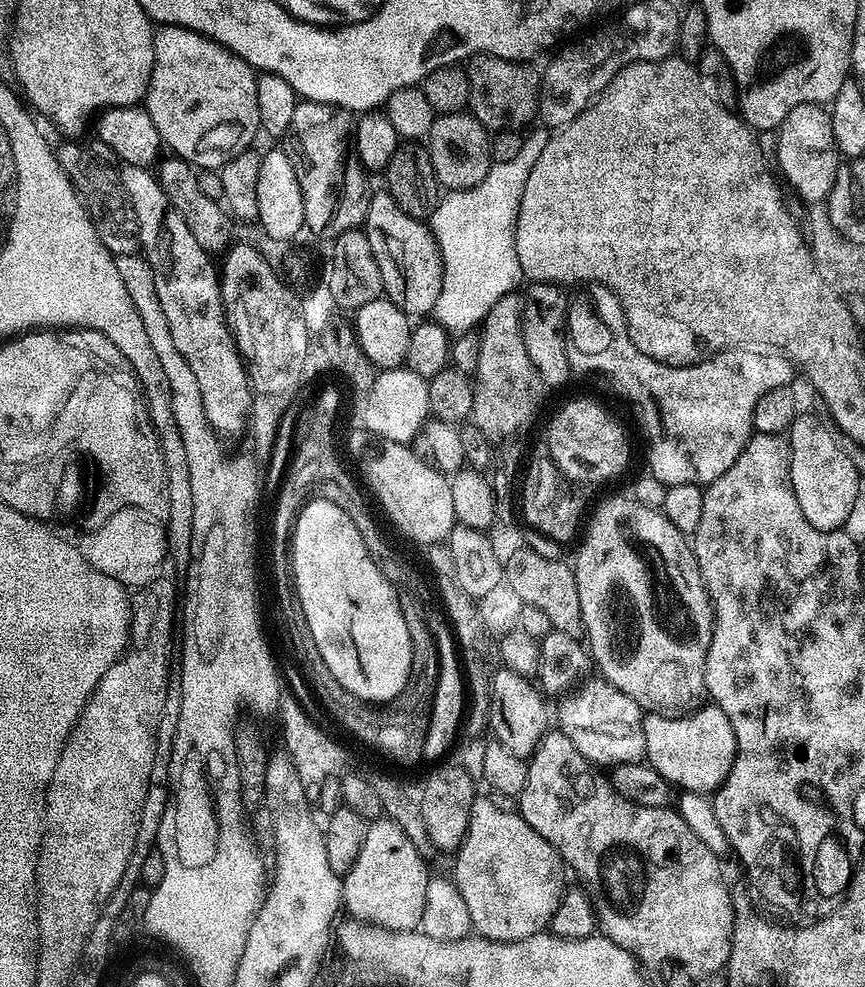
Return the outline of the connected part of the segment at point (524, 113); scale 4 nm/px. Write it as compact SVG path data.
M481 54L467 61L466 71L470 92L474 92L468 95L468 108L478 123L488 122L489 133L502 132L502 126L508 127L508 122L512 122L512 130L522 130L522 120L526 122L528 114L538 114L530 112L538 110L532 102L540 102L540 90L534 90L537 69L531 63Z

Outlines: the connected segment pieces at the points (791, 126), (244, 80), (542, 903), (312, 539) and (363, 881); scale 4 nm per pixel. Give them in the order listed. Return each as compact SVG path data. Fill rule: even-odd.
M823 104L794 106L786 114L778 129L778 154L775 163L780 164L779 175L788 179L788 184L804 200L827 201L834 186L836 172L842 166L842 157L834 142L834 126L831 111Z
M180 24L157 27L152 45L154 70L146 107L161 141L197 170L219 170L237 152L249 151L256 132L258 136L261 131L253 68L209 36Z
M484 794L477 795L470 810L470 822L455 853L456 873L454 879L458 886L458 894L466 901L466 910L470 910L470 922L479 935L488 940L521 940L545 931L554 918L554 910L558 910L560 899L564 897L564 872L566 865L538 830L534 830L520 817L519 811L505 814L498 810Z
M318 499L308 500L296 515L295 528L292 530L290 541L290 557L291 576L295 583L296 598L299 601L301 613L310 622L310 631L314 634L314 642L316 643L318 654L322 654L323 661L331 667L334 678L339 678L342 681L342 686L363 702L373 700L373 705L383 706L389 700L396 699L397 696L407 689L404 687L410 684L412 675L411 658L413 652L410 633L407 630L406 620L403 618L402 607L399 605L398 594L395 593L394 586L383 576L382 570L373 562L370 554L367 552L366 544L362 540L362 535L358 534L358 528L354 526L354 522L350 520L349 515L341 507L336 506L334 502Z
M387 818L371 821L358 862L354 862L352 869L342 878L342 904L347 915L390 930L410 932L419 929L430 879L430 871L422 857L422 852L394 821Z

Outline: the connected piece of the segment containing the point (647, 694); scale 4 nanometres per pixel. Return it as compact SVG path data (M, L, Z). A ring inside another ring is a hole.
M612 495L604 498L604 501L597 506L596 513L591 514L587 522L592 526L592 533L589 536L587 547L584 548L583 556L580 557L578 585L580 587L580 597L583 601L582 622L584 623L584 636L586 637L587 647L590 649L591 659L594 664L596 662L597 666L600 667L599 675L603 679L609 680L618 690L622 690L622 694L634 698L634 702L647 707L649 704L652 707L649 709L663 709L660 708L663 704L672 704L675 702L676 696L681 695L679 711L684 714L693 711L701 703L701 693L692 691L704 683L704 663L712 641L714 605L708 599L708 588L704 584L702 574L698 570L698 562L696 561L696 555L692 552L689 537L683 536L678 530L678 526L674 526L674 522L670 522L670 518L666 518L661 509L642 506L642 502L637 500L633 500L630 504L627 501L617 501ZM668 683L672 683L673 693L668 692L667 686L664 685Z

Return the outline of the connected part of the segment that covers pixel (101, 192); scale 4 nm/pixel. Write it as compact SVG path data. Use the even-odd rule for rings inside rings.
M68 138L63 142L65 144L55 145L56 157L64 173L72 179L76 193L92 219L94 230L98 230L98 238L102 238L102 246L106 246L106 250L115 257L137 255L141 251L140 227L128 191L120 181L119 171L103 164L90 149L83 148L75 139Z

